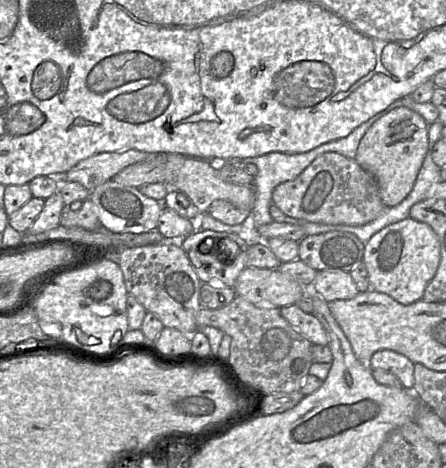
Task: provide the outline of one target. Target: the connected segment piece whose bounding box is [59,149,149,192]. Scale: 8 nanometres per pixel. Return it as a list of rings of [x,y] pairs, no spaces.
[[[135,149],[98,153],[80,161],[59,179],[79,182],[92,192],[127,166],[141,162],[148,156],[148,153]]]

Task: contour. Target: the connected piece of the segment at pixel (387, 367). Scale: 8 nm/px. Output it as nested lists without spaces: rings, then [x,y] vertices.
[[[381,350],[370,358],[372,369],[382,369],[395,375],[403,388],[412,390],[414,385],[414,363],[402,354]]]

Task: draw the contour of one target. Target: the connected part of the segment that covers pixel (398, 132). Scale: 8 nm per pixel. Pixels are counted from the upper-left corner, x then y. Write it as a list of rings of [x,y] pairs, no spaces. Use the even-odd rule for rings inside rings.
[[[399,107],[376,121],[361,139],[355,160],[376,179],[387,208],[403,202],[412,191],[428,152],[428,127],[421,115]]]

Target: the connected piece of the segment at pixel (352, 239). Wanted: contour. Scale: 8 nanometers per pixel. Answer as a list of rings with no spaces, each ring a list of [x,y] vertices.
[[[349,232],[310,235],[299,242],[298,258],[316,271],[350,272],[363,261],[365,245]]]

